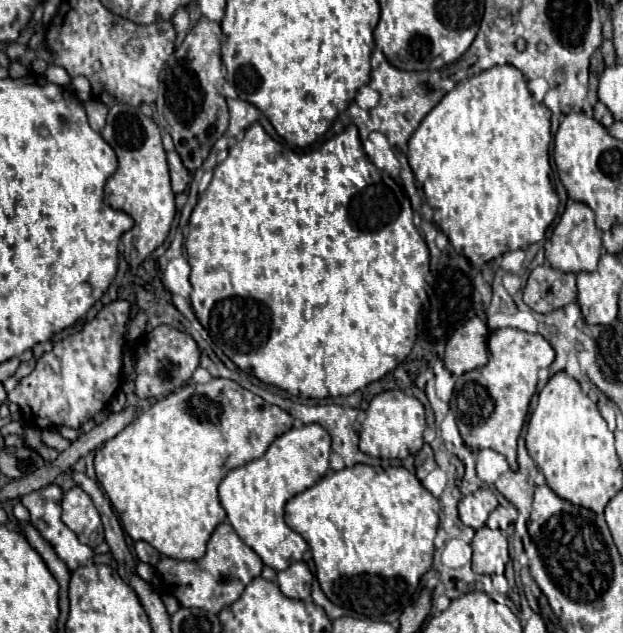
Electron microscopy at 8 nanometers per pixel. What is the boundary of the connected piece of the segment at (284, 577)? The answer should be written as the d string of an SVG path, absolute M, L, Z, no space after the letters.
M294 562L286 570L278 572L278 586L288 598L308 602L312 588L312 572L308 570L306 562Z

